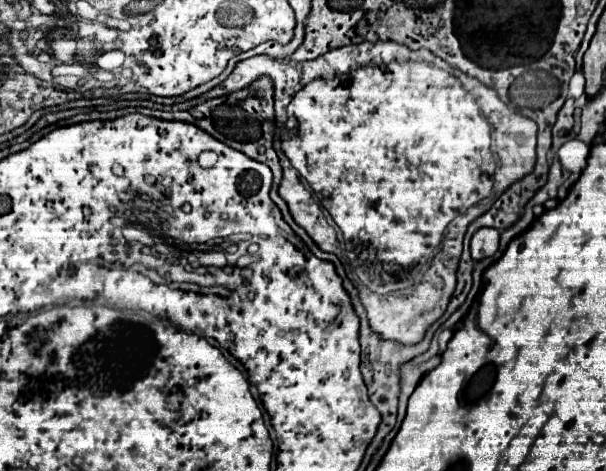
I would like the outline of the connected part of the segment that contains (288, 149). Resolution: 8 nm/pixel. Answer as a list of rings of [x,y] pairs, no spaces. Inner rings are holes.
[[[364,41],[356,45],[338,47],[328,51],[326,55],[320,55],[318,59],[294,65],[286,65],[286,61],[272,59],[268,55],[256,55],[236,65],[234,73],[248,75],[250,67],[250,73],[262,73],[274,79],[274,97],[276,97],[274,119],[278,131],[286,123],[286,107],[288,107],[288,123],[286,131],[282,133],[282,151],[290,159],[292,167],[282,167],[284,177],[278,187],[278,195],[288,203],[294,221],[312,237],[312,241],[322,251],[338,253],[340,251],[338,239],[322,207],[332,215],[332,219],[336,221],[336,225],[344,235],[344,249],[348,253],[348,261],[354,273],[370,291],[374,291],[374,293],[362,291],[360,297],[368,313],[372,333],[376,333],[380,339],[392,339],[398,345],[416,345],[424,339],[428,327],[444,315],[450,303],[450,297],[456,287],[456,269],[462,253],[462,239],[466,227],[484,211],[488,211],[492,201],[499,197],[504,189],[508,189],[512,183],[532,173],[536,163],[538,127],[532,119],[508,109],[508,105],[504,103],[508,104],[509,99],[498,101],[494,91],[482,87],[484,83],[450,66],[427,49],[412,51],[394,41],[386,43],[378,41],[374,47],[372,45],[374,43]],[[327,74],[339,74],[340,77],[318,79]],[[296,171],[308,181],[310,189],[314,191],[322,207],[314,201],[314,195],[304,187]],[[438,245],[440,249],[436,251],[432,267],[428,269],[422,283],[410,297],[400,299],[394,295],[388,297],[376,295],[400,291],[398,287],[404,287],[406,283],[398,281],[406,281],[406,271],[410,273],[412,265],[418,265],[420,261],[430,257]]]

